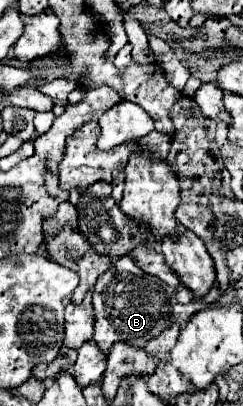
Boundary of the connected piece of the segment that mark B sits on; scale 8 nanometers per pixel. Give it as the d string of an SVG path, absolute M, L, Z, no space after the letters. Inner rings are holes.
M124 255L116 263L112 263L112 267L96 281L96 287L94 287L94 315L96 315L94 341L100 347L100 351L104 351L106 355L110 353L110 347L118 341L124 341L132 347L146 347L146 343L150 339L158 337L172 323L182 321L182 325L184 325L196 313L194 301L198 301L198 299L192 299L192 293L188 293L182 285L174 287L152 275L144 275L144 271L140 271L140 267L136 267L136 263L132 263L132 257Z

